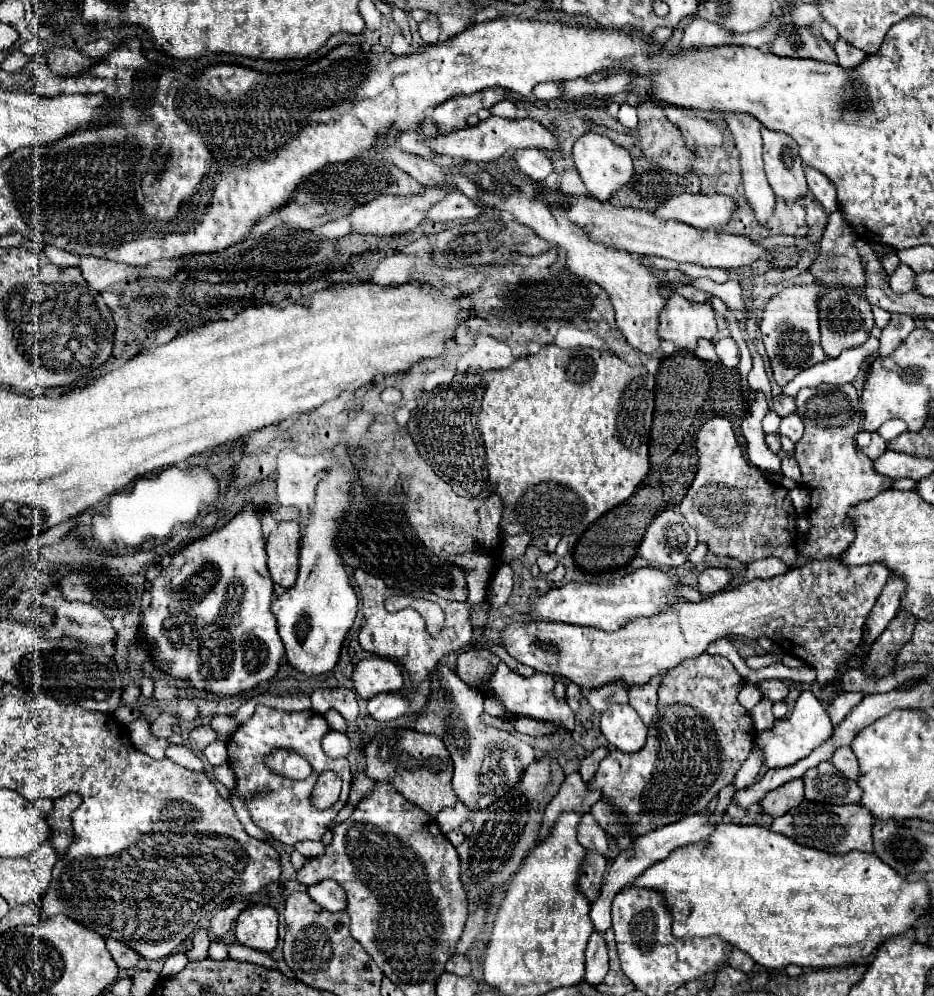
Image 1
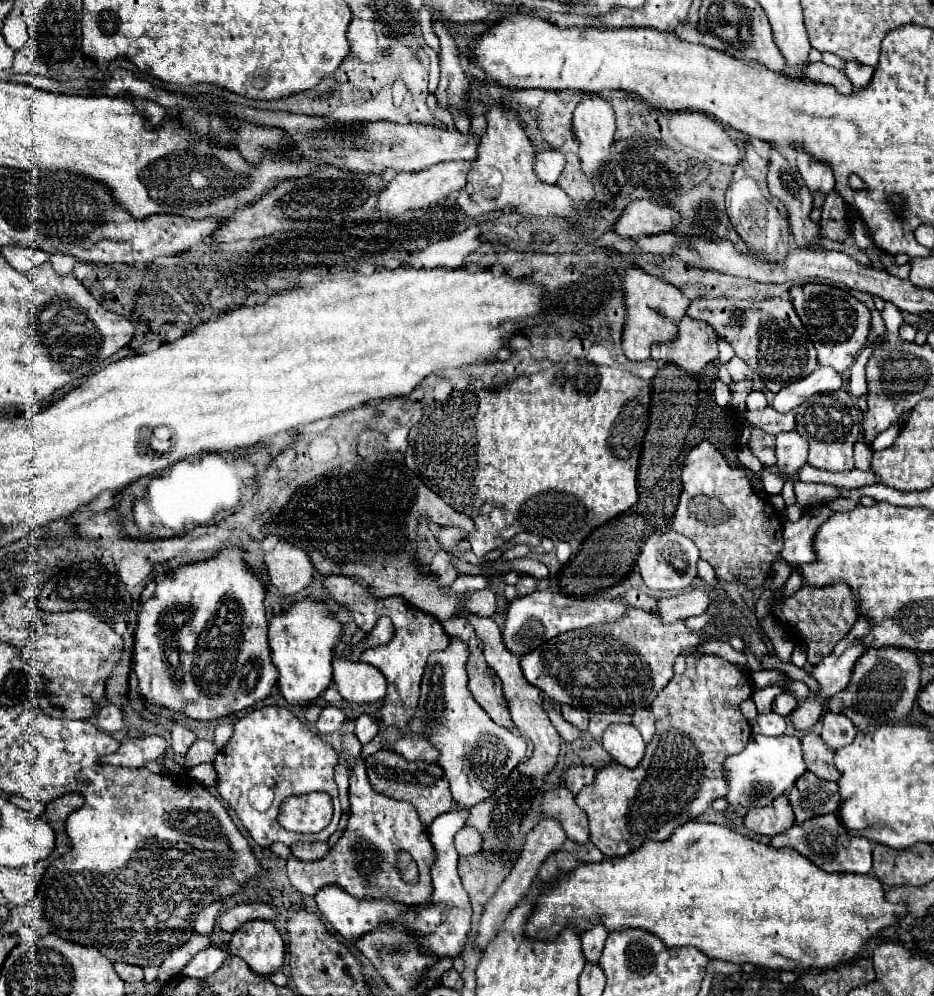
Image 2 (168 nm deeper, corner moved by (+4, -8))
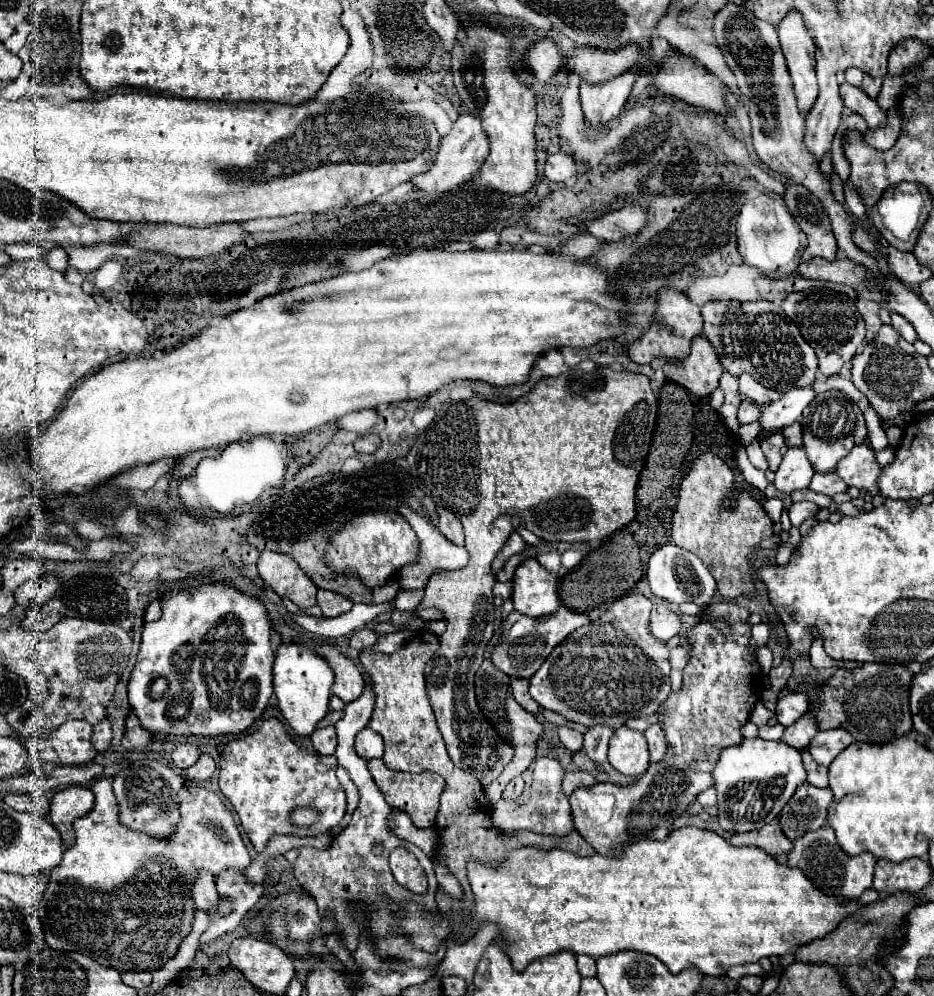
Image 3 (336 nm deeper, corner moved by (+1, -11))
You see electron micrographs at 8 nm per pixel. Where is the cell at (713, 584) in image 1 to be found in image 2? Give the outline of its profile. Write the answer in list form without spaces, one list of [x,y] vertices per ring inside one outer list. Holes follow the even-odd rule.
[[[692,589],[692,591],[684,591],[678,595],[670,595],[670,597],[662,597],[658,599],[658,609],[656,613],[660,613],[660,619],[664,619],[664,623],[672,623],[678,619],[688,619],[692,615],[700,615],[708,609],[708,593],[702,589]]]

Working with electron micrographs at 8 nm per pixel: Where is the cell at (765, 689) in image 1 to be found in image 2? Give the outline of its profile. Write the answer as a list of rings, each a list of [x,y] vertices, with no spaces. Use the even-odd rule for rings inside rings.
[[[784,691],[782,695],[778,695],[778,697],[774,699],[772,711],[778,713],[778,715],[782,715],[782,717],[786,717],[786,715],[790,715],[790,713],[796,709],[796,705],[798,705],[798,699],[794,697],[794,693]]]

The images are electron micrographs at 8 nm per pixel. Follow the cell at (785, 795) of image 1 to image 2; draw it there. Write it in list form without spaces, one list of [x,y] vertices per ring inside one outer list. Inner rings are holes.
[[[780,795],[772,805],[748,811],[744,817],[744,825],[746,825],[746,829],[766,835],[766,837],[784,833],[788,827],[794,825],[792,807],[788,803],[788,797]]]

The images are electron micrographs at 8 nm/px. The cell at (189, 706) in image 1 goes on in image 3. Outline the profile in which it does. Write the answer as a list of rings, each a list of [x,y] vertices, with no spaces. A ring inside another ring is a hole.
[[[189,742],[179,744],[179,746],[173,750],[173,764],[175,764],[177,768],[185,770],[185,768],[189,768],[189,766],[193,766],[193,764],[197,762],[199,754],[201,754],[201,750],[199,750],[197,744],[189,744]]]

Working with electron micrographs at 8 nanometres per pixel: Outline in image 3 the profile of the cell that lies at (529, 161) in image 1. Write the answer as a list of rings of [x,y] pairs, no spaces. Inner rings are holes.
[[[553,154],[545,162],[545,178],[549,178],[551,182],[565,182],[575,174],[577,174],[577,164],[573,156]]]

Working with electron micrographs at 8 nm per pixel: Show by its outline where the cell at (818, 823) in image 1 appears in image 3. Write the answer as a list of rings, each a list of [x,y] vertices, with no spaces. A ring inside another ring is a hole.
[[[821,826],[819,830],[813,830],[793,842],[793,850],[787,854],[787,864],[793,868],[801,868],[803,874],[825,894],[831,896],[843,896],[843,898],[859,898],[863,890],[871,888],[873,884],[873,868],[875,858],[871,852],[863,852],[859,856],[849,856],[843,852],[843,848],[835,840],[835,832],[831,826]]]

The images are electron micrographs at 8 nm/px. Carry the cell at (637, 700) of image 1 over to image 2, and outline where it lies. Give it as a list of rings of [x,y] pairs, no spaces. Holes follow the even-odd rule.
[[[640,709],[632,715],[632,723],[636,725],[636,729],[642,733],[644,741],[650,743],[652,741],[652,735],[656,733],[656,727],[654,727],[654,715],[650,709]]]

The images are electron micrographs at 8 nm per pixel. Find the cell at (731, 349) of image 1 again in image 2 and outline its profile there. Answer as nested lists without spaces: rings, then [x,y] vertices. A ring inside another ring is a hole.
[[[734,357],[728,365],[726,365],[726,369],[728,369],[728,373],[730,373],[730,377],[732,377],[732,381],[754,381],[754,373],[750,371],[750,367],[742,361],[742,359],[738,359],[738,357]]]

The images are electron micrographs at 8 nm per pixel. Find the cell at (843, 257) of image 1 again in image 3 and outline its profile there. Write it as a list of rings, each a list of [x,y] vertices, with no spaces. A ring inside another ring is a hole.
[[[809,288],[801,292],[793,292],[783,302],[785,314],[799,326],[803,338],[813,346],[819,356],[819,372],[823,376],[835,376],[839,370],[853,360],[857,350],[865,340],[865,322],[851,298],[839,292]]]

